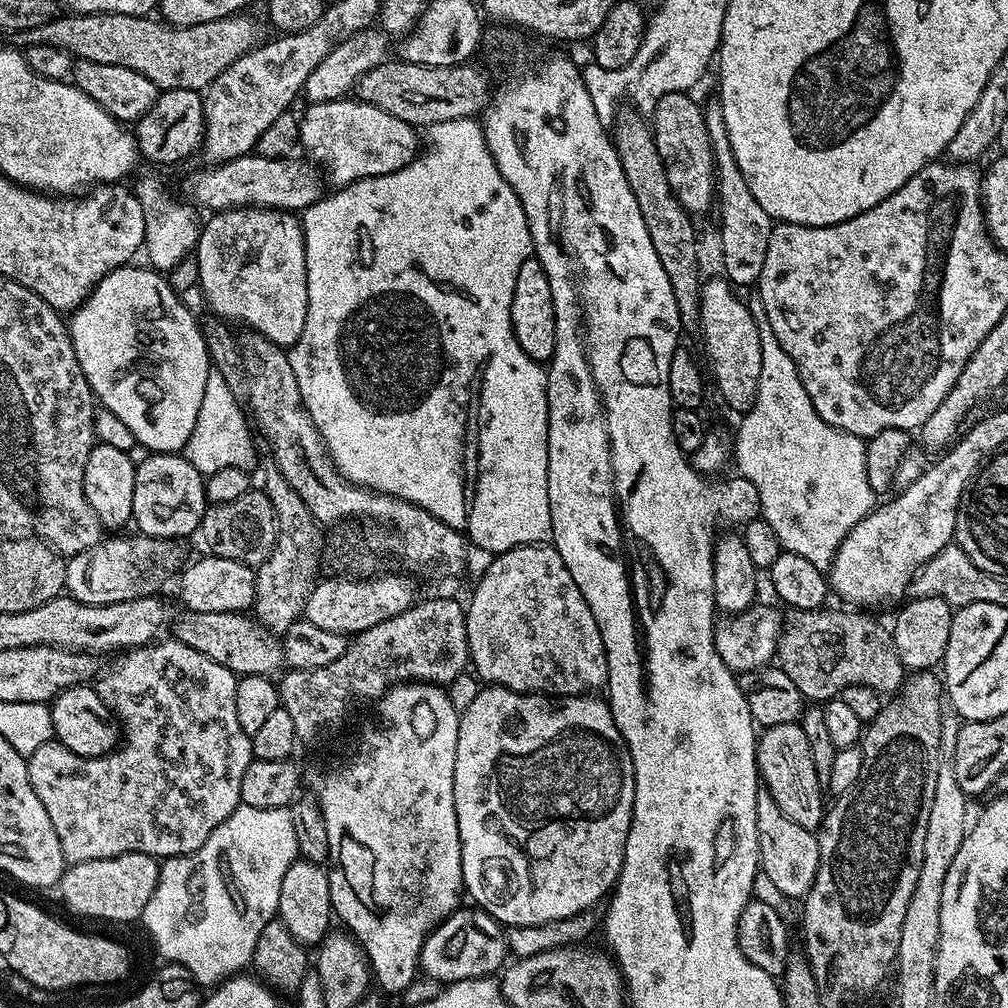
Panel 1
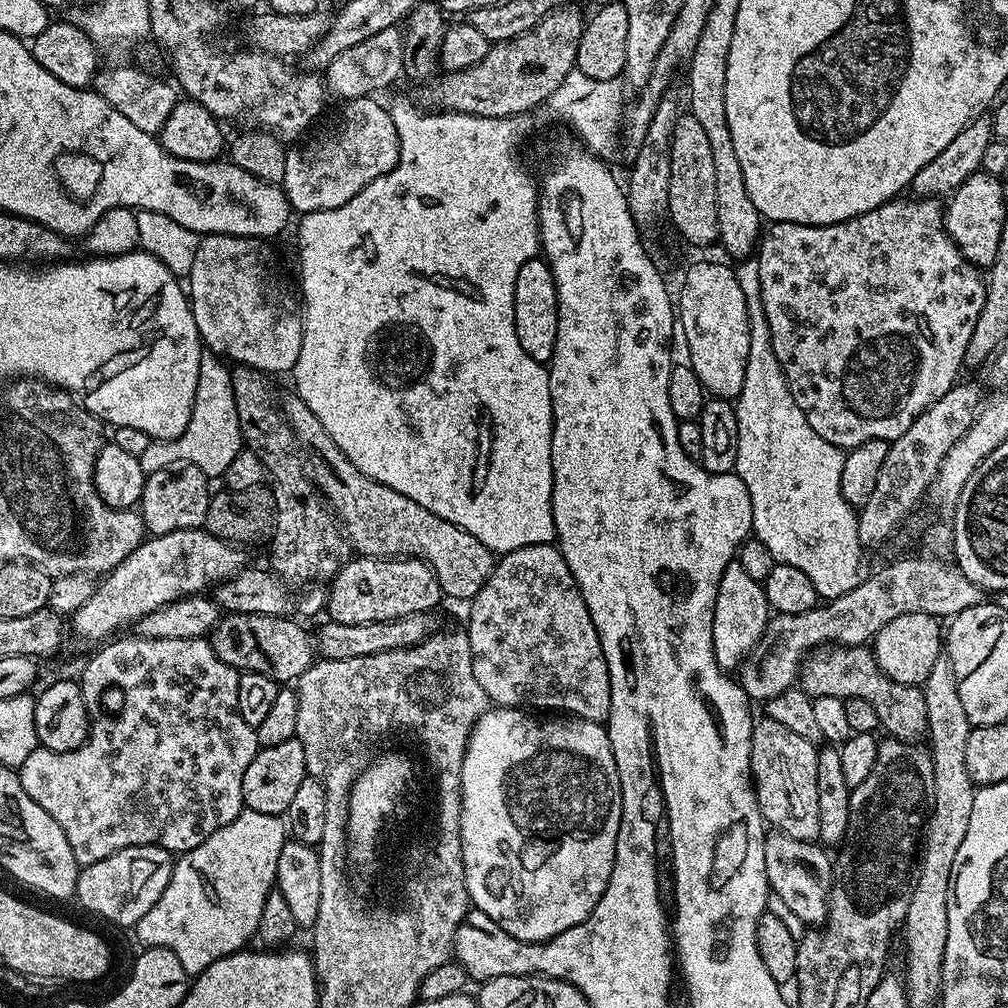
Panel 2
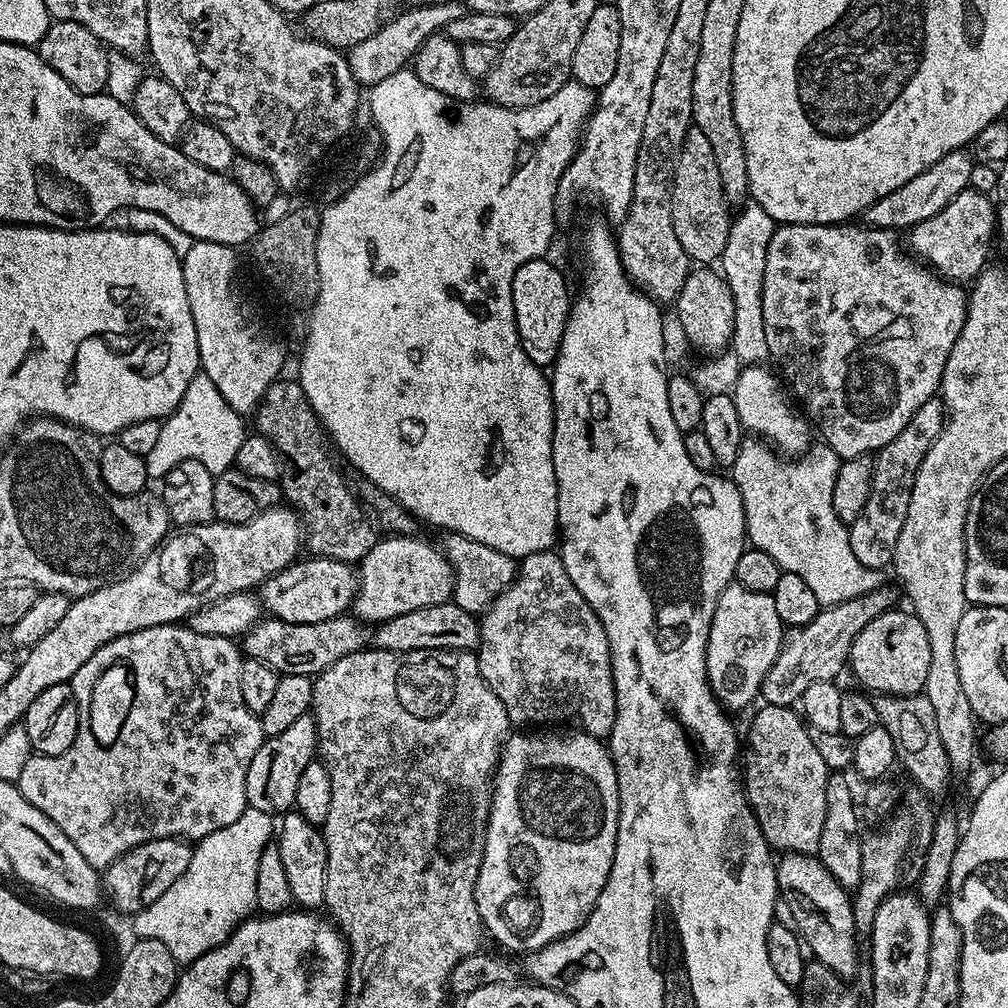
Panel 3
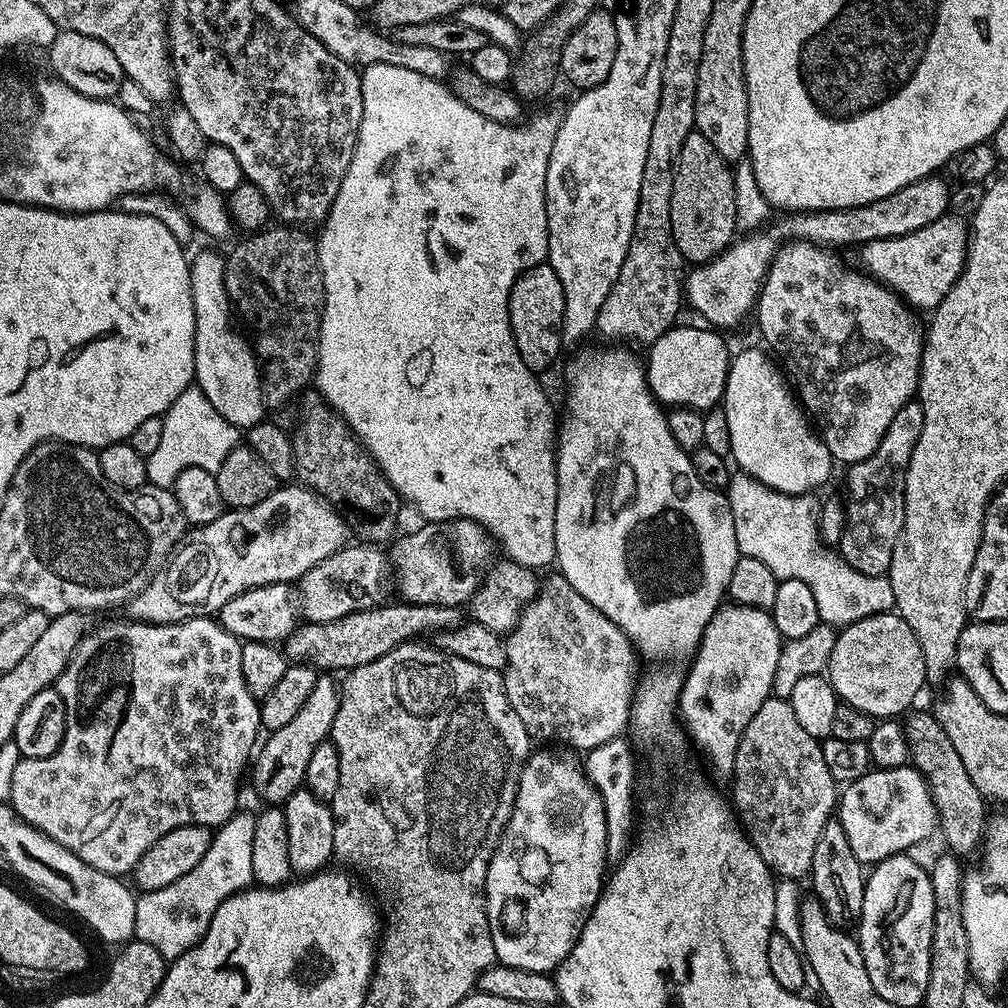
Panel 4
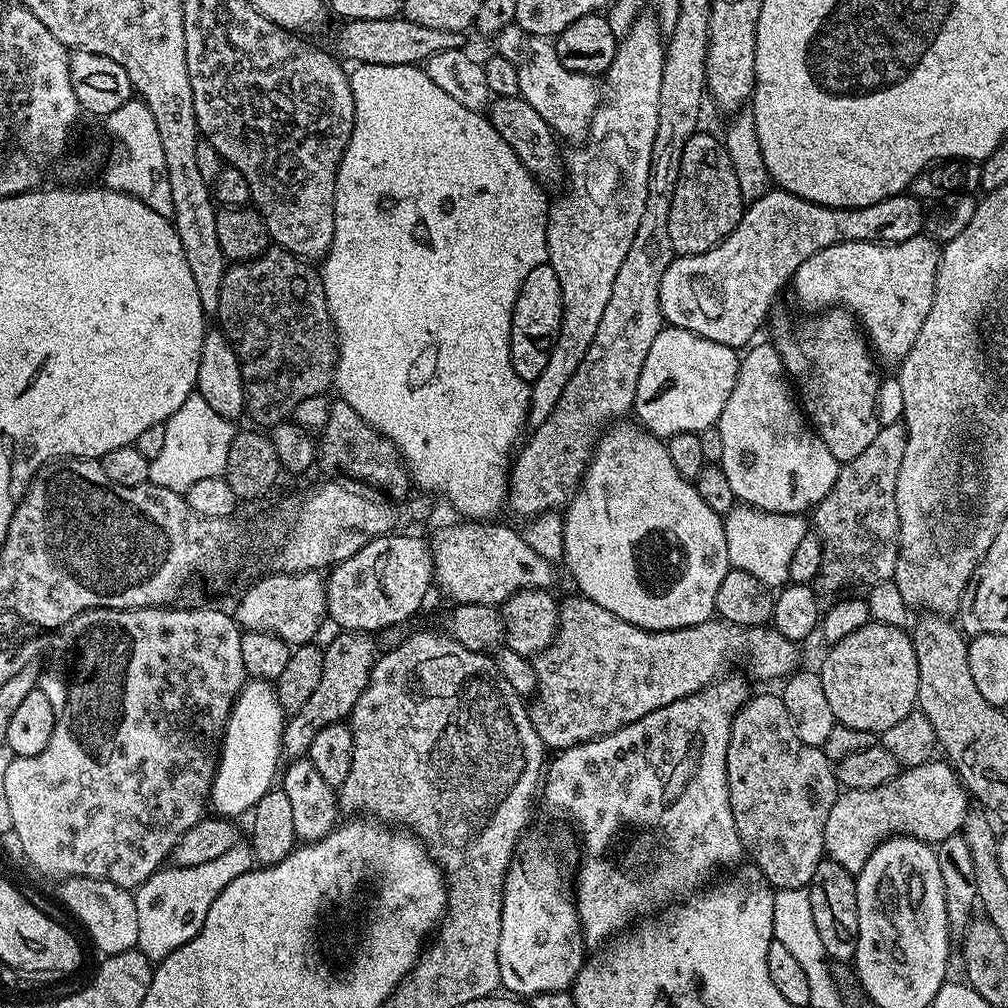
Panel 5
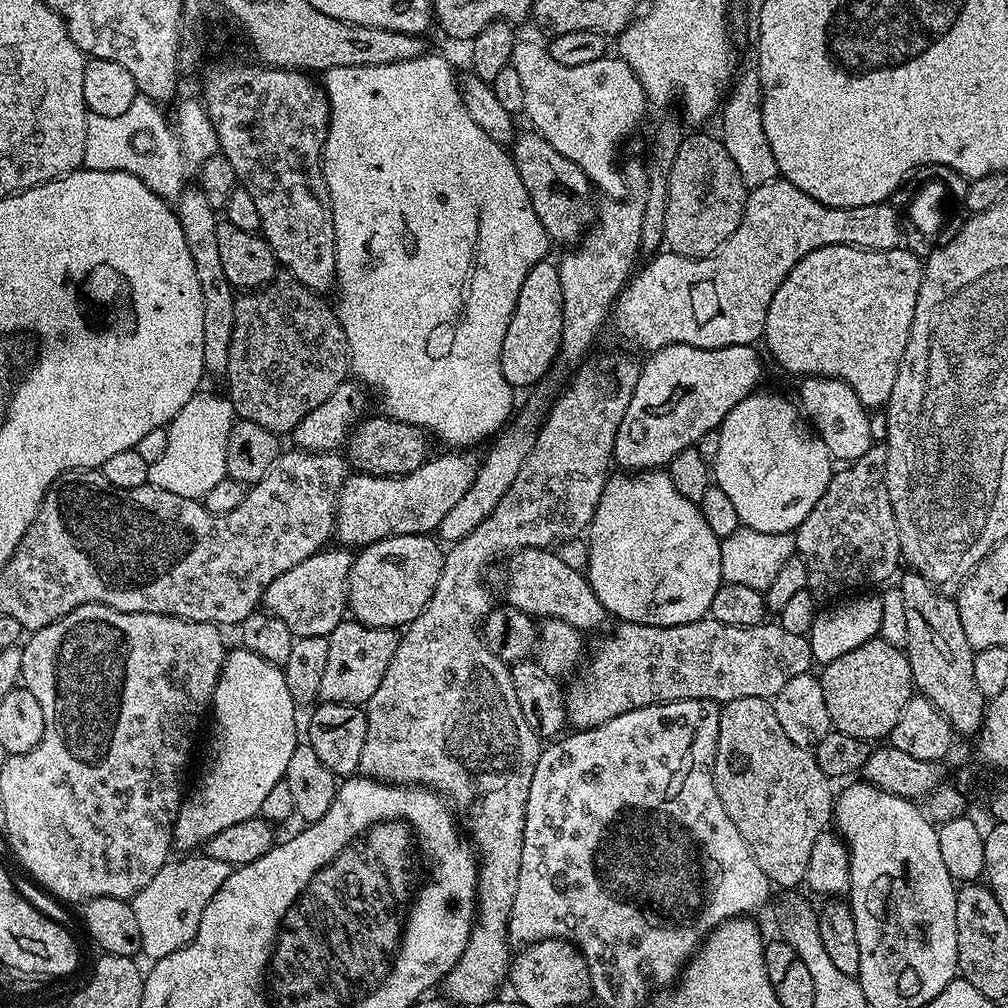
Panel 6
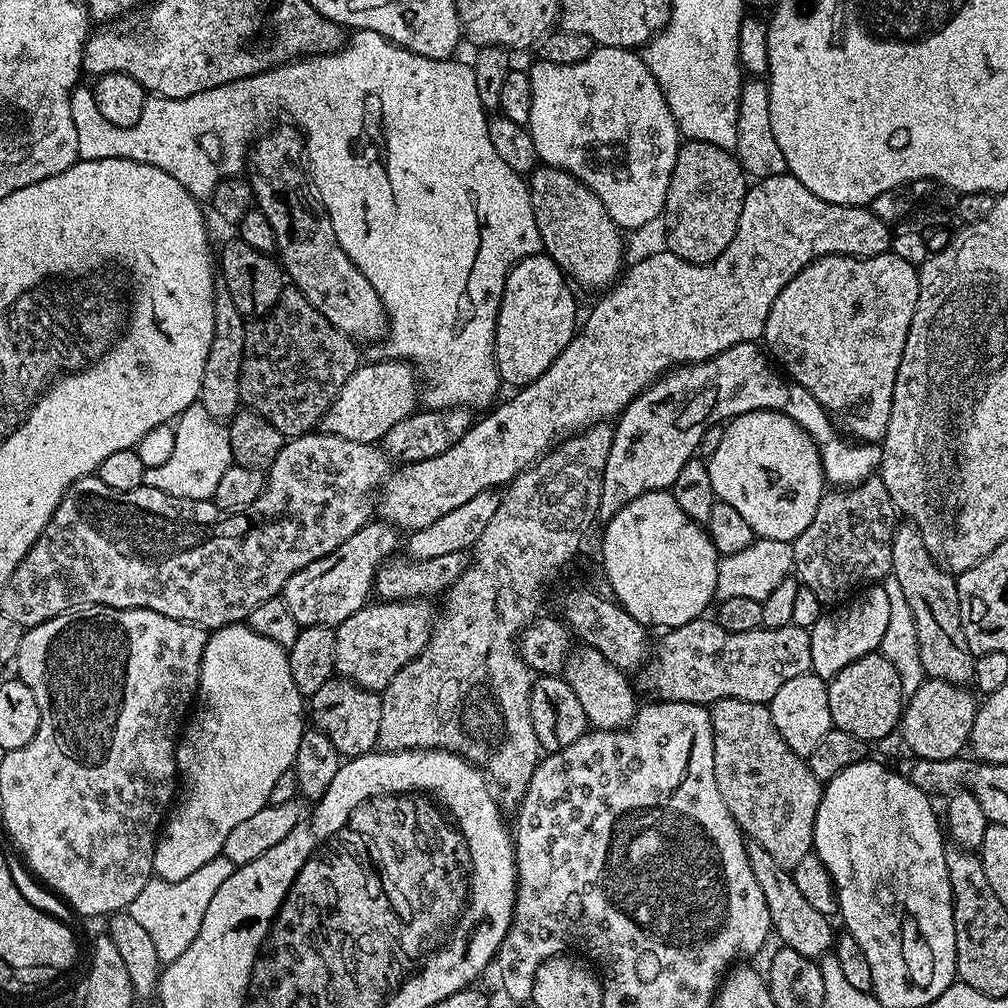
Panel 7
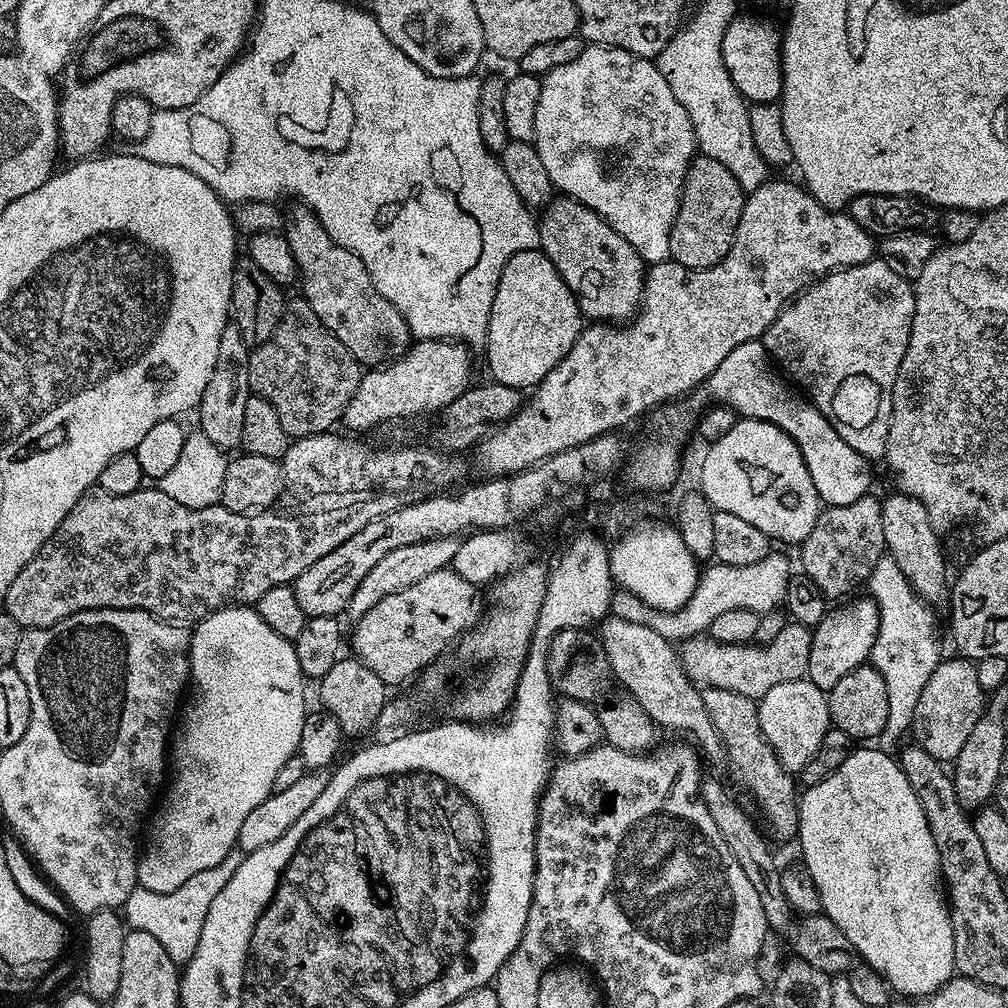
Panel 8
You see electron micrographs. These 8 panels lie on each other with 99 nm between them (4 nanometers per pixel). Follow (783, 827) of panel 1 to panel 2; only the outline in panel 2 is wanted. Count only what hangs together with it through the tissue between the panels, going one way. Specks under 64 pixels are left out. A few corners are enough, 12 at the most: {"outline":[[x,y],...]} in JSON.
{"outline":[[769,831],[771,892],[806,926],[828,918],[833,857]]}

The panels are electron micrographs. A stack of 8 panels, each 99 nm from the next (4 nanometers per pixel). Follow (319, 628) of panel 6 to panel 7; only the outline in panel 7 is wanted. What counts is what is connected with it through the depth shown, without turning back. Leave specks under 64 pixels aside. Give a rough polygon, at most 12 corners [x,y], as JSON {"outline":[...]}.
{"outline":[[369,519],[286,582],[303,627],[362,610],[401,533]]}

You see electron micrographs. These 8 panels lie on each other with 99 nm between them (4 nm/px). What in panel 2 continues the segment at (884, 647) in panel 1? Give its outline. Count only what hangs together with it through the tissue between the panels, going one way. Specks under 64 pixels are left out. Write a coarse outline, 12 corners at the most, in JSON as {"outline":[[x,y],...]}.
{"outline":[[825,646],[800,665],[808,696],[865,700],[909,742],[928,728],[923,689],[894,682],[871,647]]}

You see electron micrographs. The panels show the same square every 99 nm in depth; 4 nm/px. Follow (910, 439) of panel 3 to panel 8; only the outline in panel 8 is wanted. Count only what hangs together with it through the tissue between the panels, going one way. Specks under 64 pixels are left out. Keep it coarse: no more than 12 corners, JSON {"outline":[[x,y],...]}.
{"outline":[[880,500],[825,507],[799,545],[825,598],[886,554]]}

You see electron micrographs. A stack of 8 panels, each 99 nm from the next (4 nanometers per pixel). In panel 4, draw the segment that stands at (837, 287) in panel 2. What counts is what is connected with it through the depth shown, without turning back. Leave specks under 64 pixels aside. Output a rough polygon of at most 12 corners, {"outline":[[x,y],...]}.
{"outline":[[780,245],[754,309],[833,461],[878,450],[926,332],[831,247]]}

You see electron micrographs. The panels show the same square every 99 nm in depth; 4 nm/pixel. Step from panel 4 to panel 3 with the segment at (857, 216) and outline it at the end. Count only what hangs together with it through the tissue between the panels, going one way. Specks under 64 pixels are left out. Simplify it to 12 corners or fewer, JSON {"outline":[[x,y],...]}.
{"outline":[[956,148],[862,213],[869,228],[910,230],[969,188]]}

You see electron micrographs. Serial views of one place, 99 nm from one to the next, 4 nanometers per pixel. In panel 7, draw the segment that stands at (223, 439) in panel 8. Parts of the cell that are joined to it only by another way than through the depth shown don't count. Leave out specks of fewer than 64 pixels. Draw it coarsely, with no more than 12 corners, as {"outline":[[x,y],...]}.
{"outline":[[220,282],[199,404],[227,422],[241,411],[246,317]]}

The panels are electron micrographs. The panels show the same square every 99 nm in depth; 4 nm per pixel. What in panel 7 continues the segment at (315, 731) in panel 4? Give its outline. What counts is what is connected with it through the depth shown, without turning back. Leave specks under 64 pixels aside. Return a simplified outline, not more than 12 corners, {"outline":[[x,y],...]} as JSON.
{"outline":[[427,599],[369,602],[336,625],[336,672],[367,692],[426,646]]}

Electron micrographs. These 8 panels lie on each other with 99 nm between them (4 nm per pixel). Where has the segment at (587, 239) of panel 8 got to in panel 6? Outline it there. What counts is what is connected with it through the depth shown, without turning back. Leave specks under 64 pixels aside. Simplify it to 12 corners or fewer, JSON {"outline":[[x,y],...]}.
{"outline":[[542,134],[510,155],[549,241],[575,245],[593,185]]}

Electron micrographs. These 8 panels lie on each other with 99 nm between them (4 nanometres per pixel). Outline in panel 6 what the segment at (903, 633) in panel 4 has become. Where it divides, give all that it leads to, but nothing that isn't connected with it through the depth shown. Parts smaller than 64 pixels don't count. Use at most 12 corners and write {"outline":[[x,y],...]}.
{"outline":[[881,638],[819,671],[850,738],[891,737],[914,694],[905,649]]}

